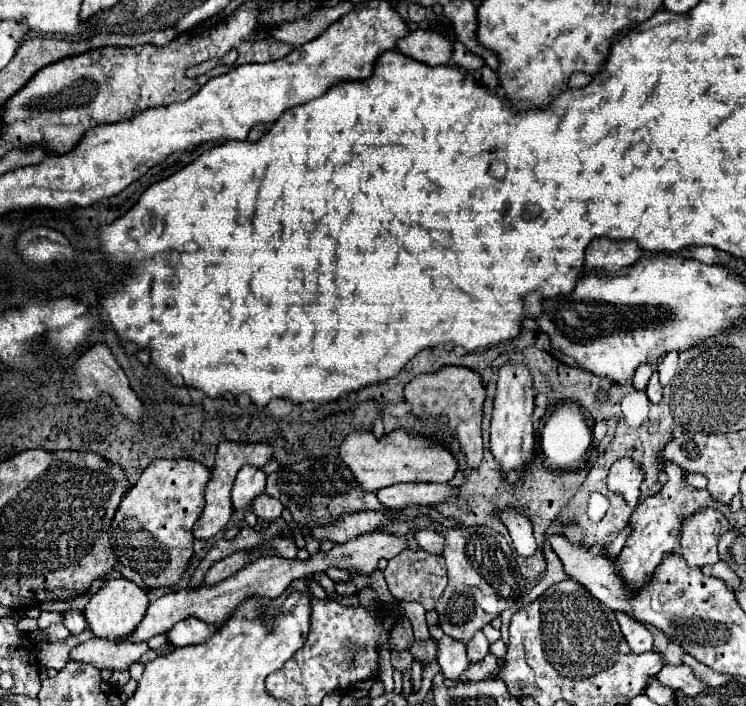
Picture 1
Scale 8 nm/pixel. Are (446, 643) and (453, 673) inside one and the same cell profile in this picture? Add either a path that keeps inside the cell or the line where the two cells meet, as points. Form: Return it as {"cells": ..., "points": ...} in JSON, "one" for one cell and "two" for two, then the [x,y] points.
{"cells":"one","points":[[450,670]]}

